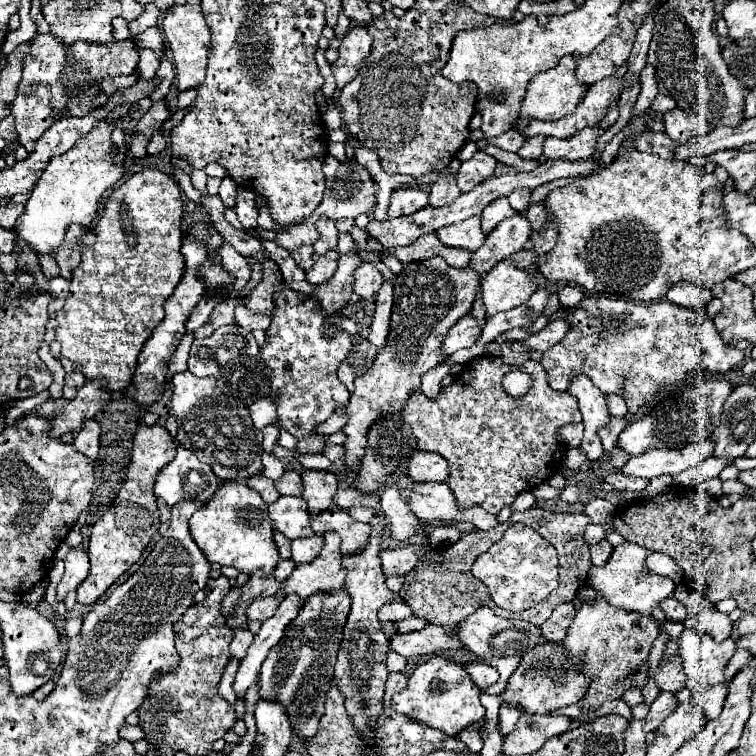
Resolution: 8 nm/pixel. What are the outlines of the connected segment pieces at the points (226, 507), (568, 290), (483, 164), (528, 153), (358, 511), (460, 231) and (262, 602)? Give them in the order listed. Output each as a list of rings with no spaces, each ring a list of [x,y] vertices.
[[[224,482],[212,500],[194,512],[190,518],[190,532],[210,562],[222,566],[234,566],[244,574],[264,570],[270,574],[280,560],[278,548],[272,536],[272,520],[268,516],[268,504],[258,492],[250,490],[242,482]]]
[[[566,286],[566,288],[562,288],[560,292],[558,292],[558,298],[560,298],[560,304],[562,306],[566,306],[566,308],[576,308],[576,306],[580,306],[580,302],[584,300],[584,292],[582,292],[582,288],[578,288],[578,286]]]
[[[478,150],[470,160],[460,164],[458,188],[462,192],[470,192],[474,186],[478,186],[486,178],[494,176],[494,168],[496,168],[496,160],[492,156],[488,156],[488,154]]]
[[[536,136],[536,138],[530,138],[524,142],[524,146],[516,152],[520,158],[524,160],[538,160],[542,156],[542,144],[544,144],[544,136]]]
[[[354,506],[348,512],[350,512],[350,516],[354,516],[354,520],[370,522],[372,520],[372,512],[376,512],[376,510],[374,508],[366,508],[366,506]]]
[[[472,216],[464,222],[444,226],[436,232],[436,236],[444,246],[464,248],[468,252],[476,252],[484,244],[484,238],[486,238],[480,228],[480,216]]]
[[[270,596],[270,598],[258,598],[248,606],[248,618],[250,620],[268,620],[276,612],[276,604],[280,602],[280,596]]]

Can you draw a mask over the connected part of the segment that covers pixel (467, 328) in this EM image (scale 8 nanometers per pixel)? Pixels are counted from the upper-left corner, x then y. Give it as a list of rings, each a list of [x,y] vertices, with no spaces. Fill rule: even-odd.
[[[466,314],[460,322],[456,322],[444,344],[442,344],[442,352],[444,354],[454,354],[456,350],[462,350],[462,348],[470,348],[482,334],[482,326],[476,322],[476,318],[472,314]]]

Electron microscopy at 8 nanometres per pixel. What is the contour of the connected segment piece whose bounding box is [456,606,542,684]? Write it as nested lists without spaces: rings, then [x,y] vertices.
[[[482,606],[472,616],[468,616],[464,622],[460,622],[460,630],[456,630],[456,638],[460,638],[462,646],[474,652],[482,662],[496,666],[496,670],[500,672],[498,682],[504,684],[512,676],[512,672],[518,668],[524,652],[542,642],[542,632],[534,624],[528,624],[524,620],[500,618],[488,606]]]

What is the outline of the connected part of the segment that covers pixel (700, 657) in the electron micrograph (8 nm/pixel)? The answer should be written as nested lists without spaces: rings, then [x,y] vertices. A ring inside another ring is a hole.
[[[686,628],[680,636],[680,658],[684,662],[684,674],[688,676],[688,688],[692,690],[694,702],[704,708],[706,718],[718,718],[728,694],[728,684],[724,682],[724,666],[730,662],[732,652],[736,652],[734,640],[726,638],[724,642],[714,642],[710,636],[700,636],[696,630]]]

